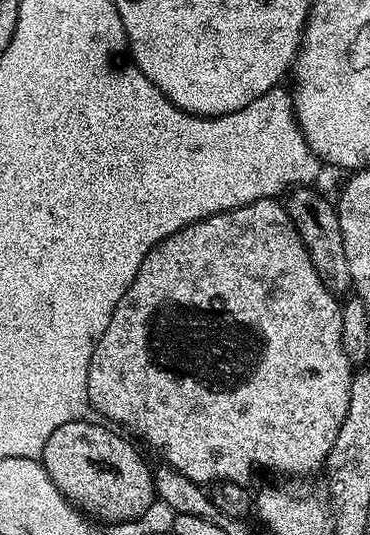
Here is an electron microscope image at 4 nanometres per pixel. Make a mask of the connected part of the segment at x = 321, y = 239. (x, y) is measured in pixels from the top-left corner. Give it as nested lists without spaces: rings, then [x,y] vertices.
[[[298,187],[290,190],[285,197],[285,208],[293,227],[297,227],[297,235],[301,235],[301,243],[305,243],[309,251],[309,259],[313,259],[313,267],[317,267],[317,275],[321,275],[321,283],[325,283],[331,293],[343,295],[352,288],[352,284],[349,259],[345,256],[345,239],[341,239],[339,210],[332,202],[330,205],[317,189]]]

